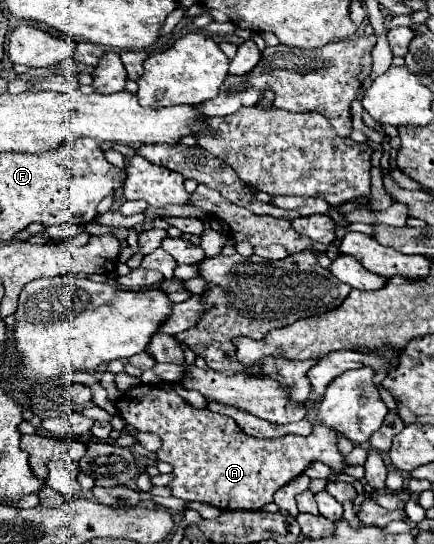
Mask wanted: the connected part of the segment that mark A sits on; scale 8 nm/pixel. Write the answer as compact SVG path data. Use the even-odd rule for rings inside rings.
M138 384L132 390L124 392L122 398L116 402L116 408L122 420L134 426L138 432L152 432L160 436L162 446L156 452L156 458L158 462L168 462L174 466L174 480L170 484L170 490L176 498L198 500L216 506L220 510L260 510L262 506L272 502L274 494L282 486L286 486L292 478L300 476L312 462L322 462L334 470L348 468L344 454L336 446L338 434L334 434L334 430L322 424L314 424L312 434L306 438L296 434L286 434L282 438L268 438L268 440L252 438L246 436L230 416L216 414L208 408L206 410L192 408L176 392L166 392L152 384Z

